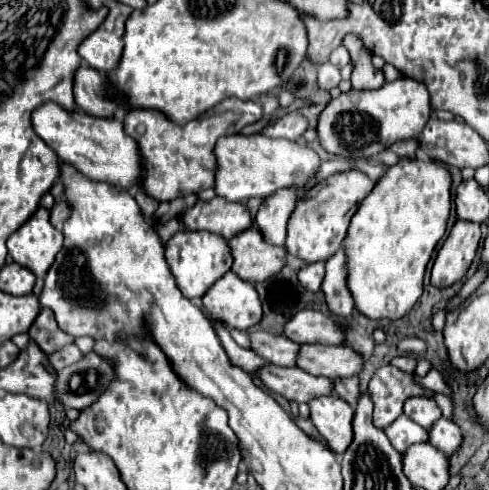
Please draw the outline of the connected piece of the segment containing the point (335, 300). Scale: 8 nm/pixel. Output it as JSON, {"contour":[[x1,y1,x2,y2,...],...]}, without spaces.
{"contour":[[343,249,335,257,327,259,327,275,323,279,323,291,333,315,349,317,353,311,353,297,347,289,347,255]]}

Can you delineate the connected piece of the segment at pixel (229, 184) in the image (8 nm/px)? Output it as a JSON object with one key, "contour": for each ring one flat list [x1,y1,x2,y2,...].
{"contour":[[255,133,251,137,243,135,221,137,217,141,215,155,217,155,215,191,219,197,237,203,253,197,267,199,271,193,287,187,303,189,321,167,321,159,311,147,297,141,271,139,261,133]]}

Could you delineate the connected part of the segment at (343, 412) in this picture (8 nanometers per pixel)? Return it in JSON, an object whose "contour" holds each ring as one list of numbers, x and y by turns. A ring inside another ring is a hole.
{"contour":[[335,395,317,397,309,403,309,407,311,407,311,421,317,427,317,431,325,437,329,449,335,455,343,455,347,451,347,445,351,445,353,437,351,421,355,409]]}

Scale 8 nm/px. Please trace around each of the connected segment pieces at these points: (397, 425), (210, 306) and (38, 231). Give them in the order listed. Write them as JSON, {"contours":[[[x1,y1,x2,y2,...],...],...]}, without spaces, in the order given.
{"contours":[[[401,415,389,427,385,427,385,433,399,453,405,453,415,443,427,443,427,431,407,415]],[[233,271,219,277,201,299,205,313,213,321,225,323,229,329,245,331,261,321,261,301,253,287,239,279]],[[39,207,35,215,21,225,7,241,9,255,15,263,35,273,33,293,41,294,47,269,53,265,63,247,63,235,49,221,49,209]]]}

